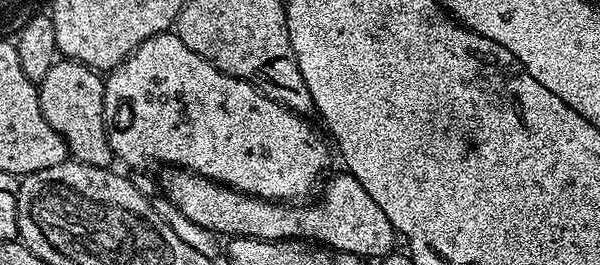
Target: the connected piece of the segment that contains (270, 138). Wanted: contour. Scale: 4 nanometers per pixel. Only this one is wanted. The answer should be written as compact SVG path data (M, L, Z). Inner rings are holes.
M172 31L160 32L157 36L147 38L147 42L140 44L119 67L108 73L105 80L105 125L111 142L111 150L118 161L122 160L123 163L130 164L133 168L141 168L144 164L153 164L156 160L162 160L162 165L188 168L190 172L198 172L200 176L217 180L228 188L234 188L236 192L246 192L249 196L258 196L264 200L300 201L302 198L308 197L305 195L313 187L316 189L322 183L326 173L330 171L330 169L328 170L330 145L327 143L326 137L324 135L321 137L305 120L308 119L302 113L284 108L279 102L264 96L255 86L234 76L228 76L225 72L220 72L215 66L211 66L211 62L207 62L202 56L195 54L195 50L187 50L187 46L183 46L181 39Z

